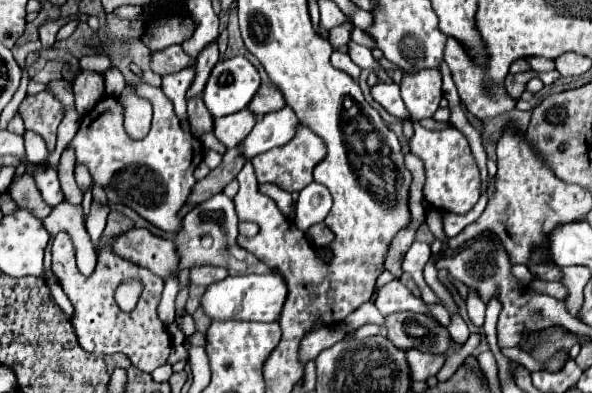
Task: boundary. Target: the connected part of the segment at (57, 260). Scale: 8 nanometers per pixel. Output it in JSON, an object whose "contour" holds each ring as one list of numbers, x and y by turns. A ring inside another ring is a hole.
{"contour":[[119,211,109,213,107,227,97,245,97,265,89,277,85,277,75,265,75,247,71,243,71,237,67,233,59,233,51,249,51,269,75,307,75,315,71,323,75,327,79,345,85,351,95,351,95,353,123,353,131,359,135,367,139,367,145,373,151,373,153,369,161,367,167,361,171,351,171,339,169,339,169,333,165,337,165,325,157,317,157,305,163,293,163,279,113,253,115,239,133,227,135,227,133,221,125,217,123,213],[131,277,139,277,145,283,145,289,139,297,137,307,131,313,123,313,119,305,115,303,113,293,121,281],[165,347,167,347,167,355,165,355]]}

